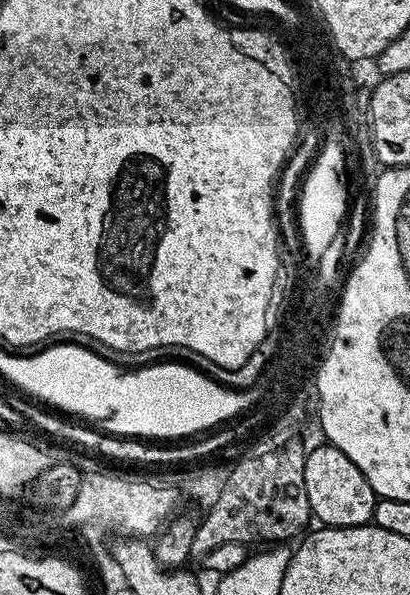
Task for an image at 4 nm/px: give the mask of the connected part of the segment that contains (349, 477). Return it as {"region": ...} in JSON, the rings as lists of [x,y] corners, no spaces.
{"region":[[[321,442],[318,448],[310,447],[305,453],[303,486],[307,486],[309,511],[327,528],[354,528],[372,521],[379,499],[376,492],[363,478],[363,470],[343,454],[334,444]]]}

